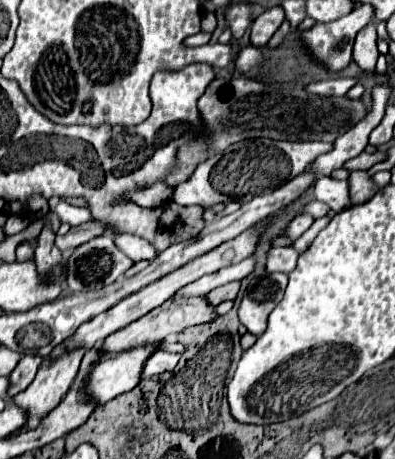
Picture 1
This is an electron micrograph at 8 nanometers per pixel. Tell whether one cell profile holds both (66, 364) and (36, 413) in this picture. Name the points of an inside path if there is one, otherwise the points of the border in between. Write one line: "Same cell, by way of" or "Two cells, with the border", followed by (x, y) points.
Same cell, by way of (53, 371)

